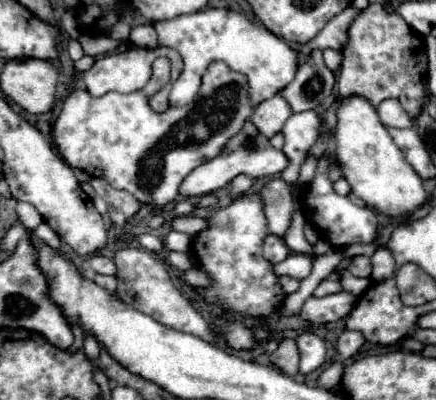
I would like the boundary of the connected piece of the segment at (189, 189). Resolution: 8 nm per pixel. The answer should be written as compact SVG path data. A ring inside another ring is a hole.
M247 120L243 130L237 136L233 136L233 140L229 140L229 144L223 148L223 152L217 158L201 164L199 168L195 168L185 178L185 182L179 188L179 194L183 194L183 196L211 194L217 188L223 188L225 184L229 184L233 180L233 176L237 176L237 174L247 174L247 176L253 176L253 178L263 178L263 176L279 174L287 166L289 166L289 158L285 156L285 152L273 148L269 144L269 138L261 136L261 132L257 132L257 128L253 128L253 124Z

